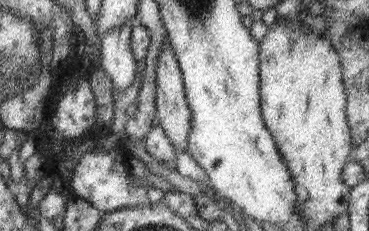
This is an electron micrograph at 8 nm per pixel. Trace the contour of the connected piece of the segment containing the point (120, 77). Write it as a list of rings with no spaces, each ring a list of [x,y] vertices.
[[[125,23],[119,29],[111,29],[107,35],[100,37],[101,39],[101,65],[105,73],[111,78],[113,95],[124,93],[137,75],[137,60],[132,55],[130,47],[130,36],[134,25],[132,23]]]

